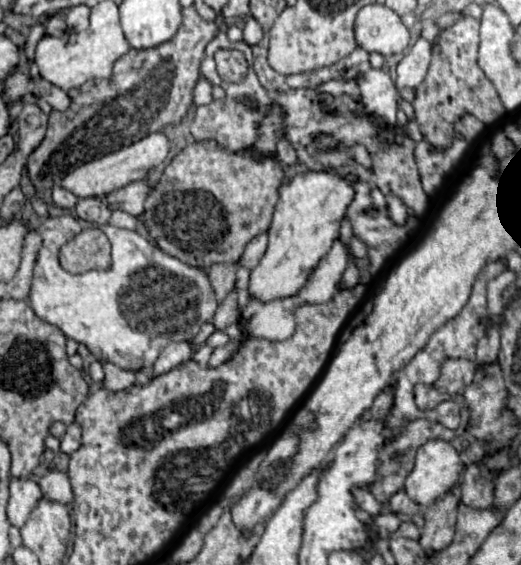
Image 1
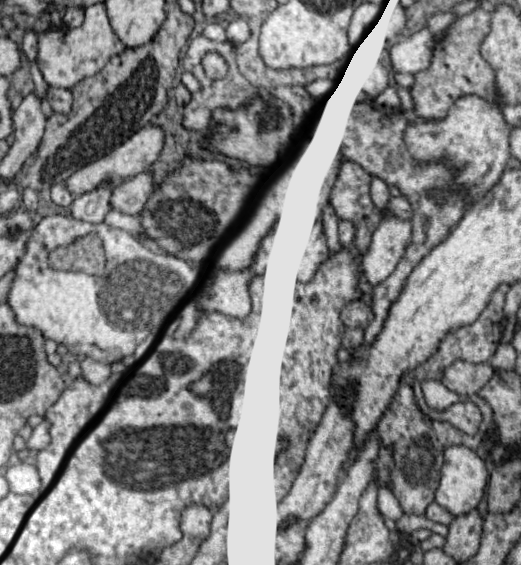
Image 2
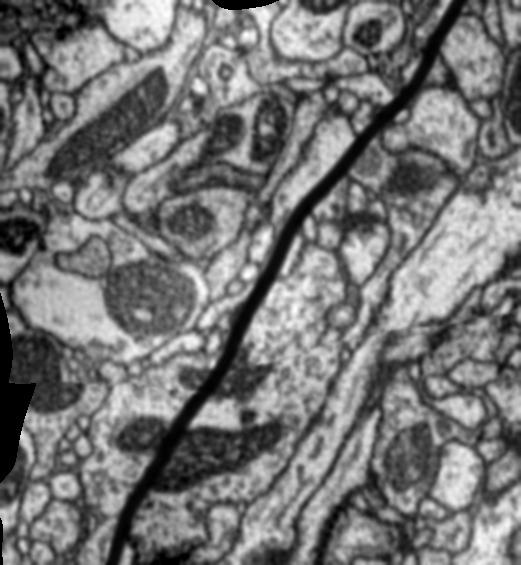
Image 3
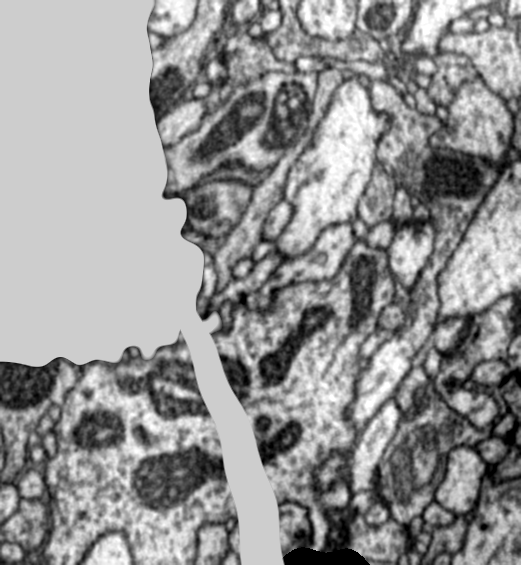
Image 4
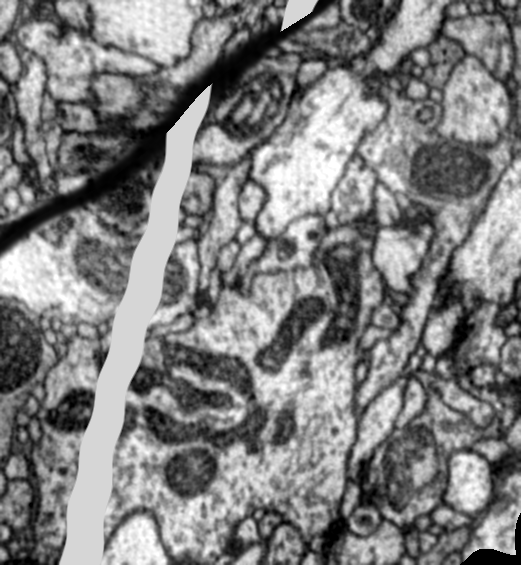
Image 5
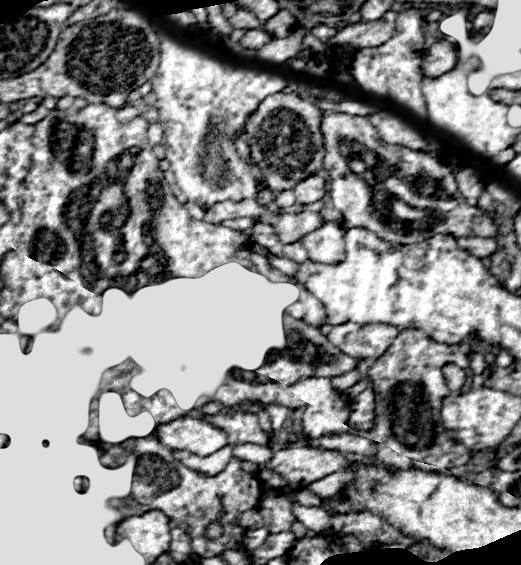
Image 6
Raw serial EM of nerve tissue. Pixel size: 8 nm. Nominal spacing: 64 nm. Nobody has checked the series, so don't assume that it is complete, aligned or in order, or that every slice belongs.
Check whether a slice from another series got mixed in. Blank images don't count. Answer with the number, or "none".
none

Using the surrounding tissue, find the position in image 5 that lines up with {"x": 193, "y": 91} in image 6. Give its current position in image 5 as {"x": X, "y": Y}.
{"x": 58, "y": 278}

